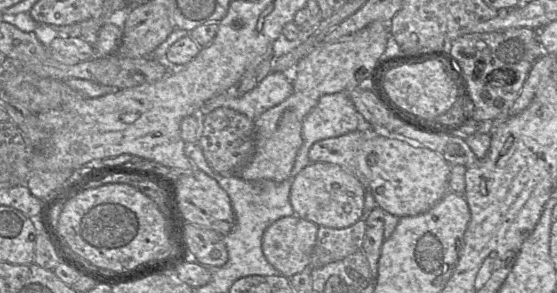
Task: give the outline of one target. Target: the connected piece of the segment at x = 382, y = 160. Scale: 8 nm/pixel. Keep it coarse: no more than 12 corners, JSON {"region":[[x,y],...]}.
{"region":[[384,136],[363,141],[377,205],[425,213],[449,191],[435,151]]}

